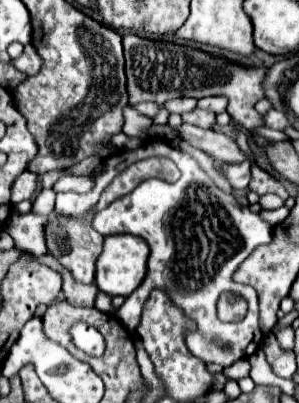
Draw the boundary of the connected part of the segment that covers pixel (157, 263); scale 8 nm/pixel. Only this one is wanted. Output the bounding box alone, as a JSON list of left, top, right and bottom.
[53,140,271,368]

